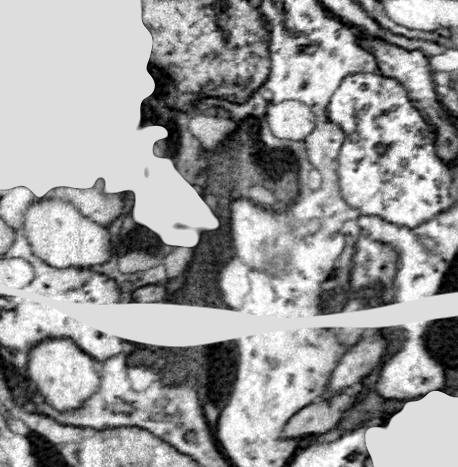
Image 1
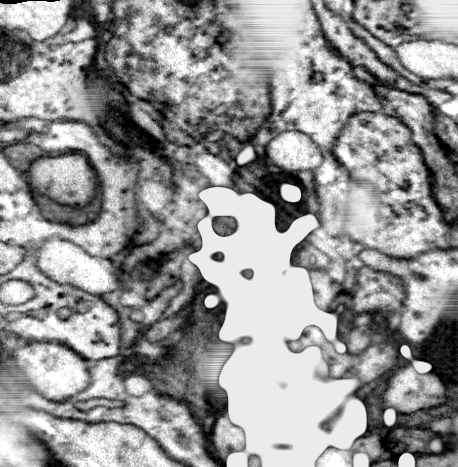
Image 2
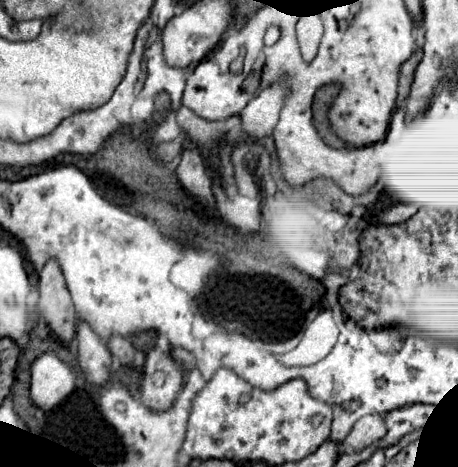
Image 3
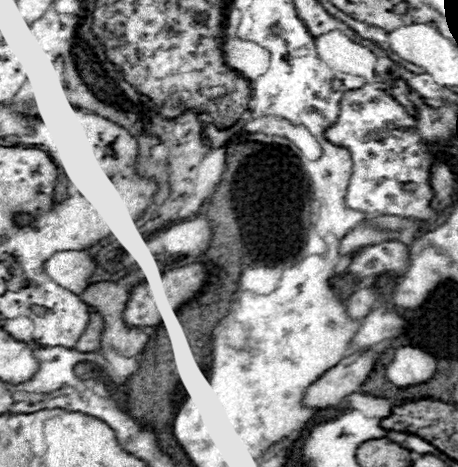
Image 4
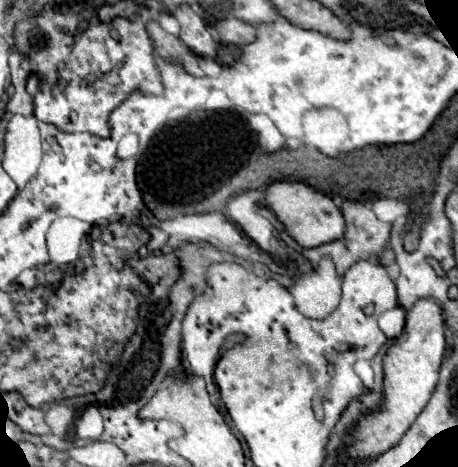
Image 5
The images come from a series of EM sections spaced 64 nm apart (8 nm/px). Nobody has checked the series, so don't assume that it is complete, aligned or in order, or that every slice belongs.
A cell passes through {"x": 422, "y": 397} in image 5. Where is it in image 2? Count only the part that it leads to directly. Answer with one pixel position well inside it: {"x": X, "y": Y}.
{"x": 59, "y": 374}

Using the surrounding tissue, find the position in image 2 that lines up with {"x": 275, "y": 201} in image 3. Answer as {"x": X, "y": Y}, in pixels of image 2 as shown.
{"x": 178, "y": 234}

